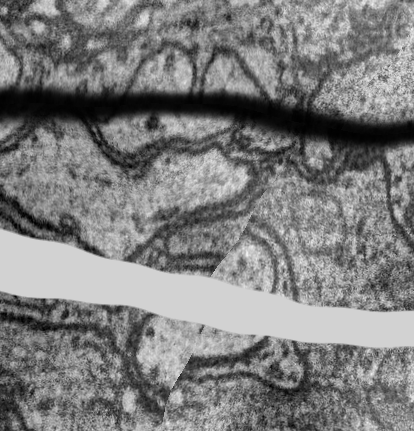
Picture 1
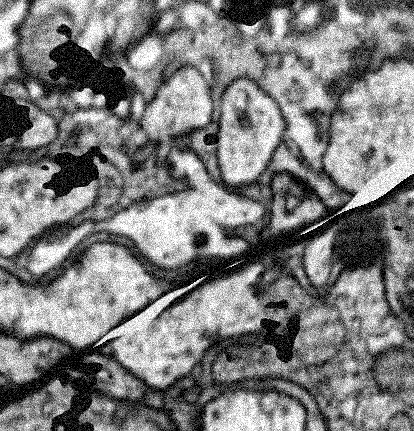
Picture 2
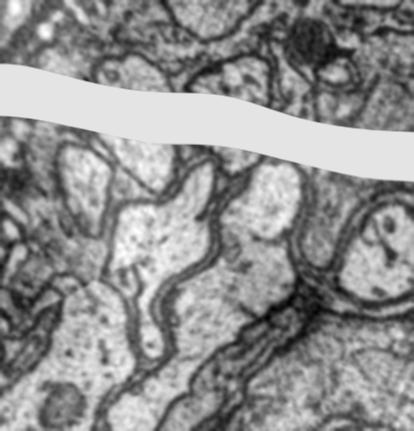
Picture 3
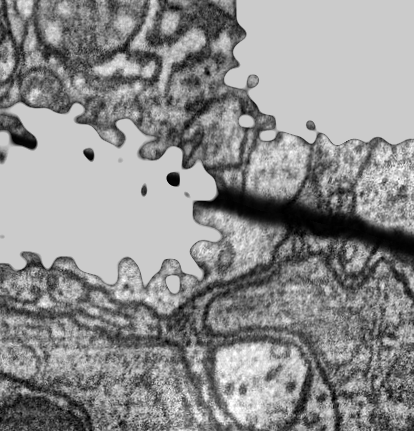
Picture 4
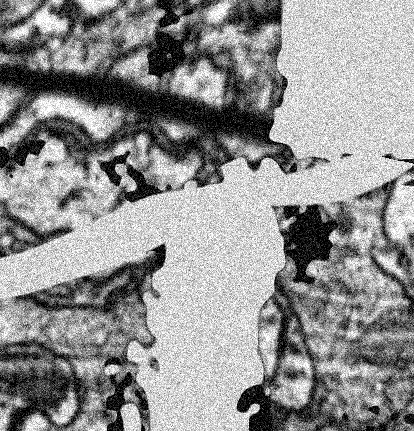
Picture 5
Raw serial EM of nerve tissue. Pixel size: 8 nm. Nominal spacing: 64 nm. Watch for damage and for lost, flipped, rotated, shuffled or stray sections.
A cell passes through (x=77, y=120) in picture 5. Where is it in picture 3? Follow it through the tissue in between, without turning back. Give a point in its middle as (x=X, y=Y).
(x=147, y=242)

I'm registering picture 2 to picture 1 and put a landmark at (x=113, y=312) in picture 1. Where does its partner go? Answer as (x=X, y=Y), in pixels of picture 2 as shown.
(x=167, y=397)

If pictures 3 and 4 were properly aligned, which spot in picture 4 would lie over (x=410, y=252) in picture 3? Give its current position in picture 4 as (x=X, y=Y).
(x=274, y=401)

